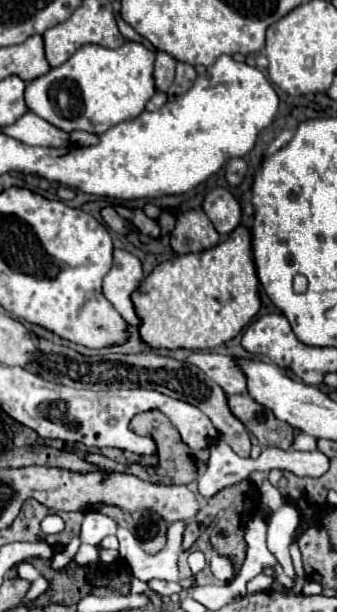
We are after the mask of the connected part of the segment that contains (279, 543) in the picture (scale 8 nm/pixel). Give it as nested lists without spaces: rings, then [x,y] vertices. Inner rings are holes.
[[[285,503],[267,521],[267,549],[281,563],[285,574],[293,580],[296,579],[296,574],[292,559],[289,557],[289,543],[299,521],[301,521],[301,513],[293,503]]]

